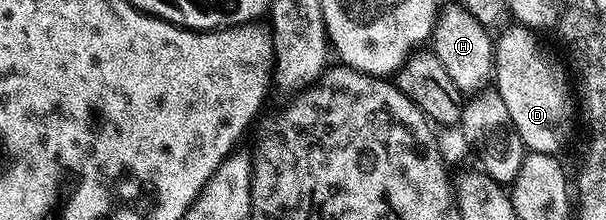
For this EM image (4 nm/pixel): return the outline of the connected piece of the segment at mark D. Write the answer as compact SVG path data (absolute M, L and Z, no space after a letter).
M516 23L510 26L510 29L502 28L501 38L498 36L495 41L496 93L507 103L511 123L519 131L528 152L560 154L573 129L573 121L575 125L575 97L566 70L561 70L541 50L534 30Z

